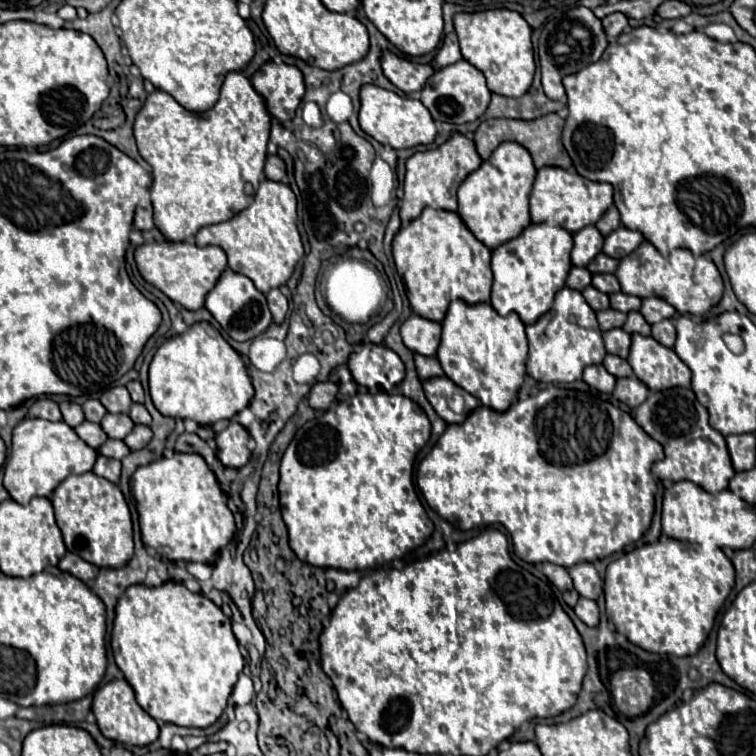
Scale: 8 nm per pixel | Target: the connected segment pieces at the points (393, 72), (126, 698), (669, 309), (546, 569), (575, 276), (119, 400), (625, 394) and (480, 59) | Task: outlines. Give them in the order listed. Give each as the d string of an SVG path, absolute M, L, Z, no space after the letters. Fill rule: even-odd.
M383 52L381 64L383 64L383 74L405 94L421 92L425 88L425 82L433 74L433 68L429 64L415 64L391 52Z
M113 680L101 686L93 698L93 714L97 718L97 726L101 734L123 746L149 746L159 736L157 722L137 704L135 692L127 684L127 680Z
M645 298L639 312L643 314L643 318L649 324L657 324L657 322L661 322L665 318L675 316L675 308L671 304L667 304L665 300L659 300L659 298Z
M543 564L543 574L545 574L547 580L549 580L551 584L555 584L561 592L573 590L571 576L567 574L567 570L565 570L563 566L557 566L557 564Z
M573 266L569 276L567 276L567 288L583 292L589 284L591 284L591 274L587 272L587 268L575 268Z
M115 386L115 388L107 390L107 392L103 392L101 398L99 398L99 402L111 414L127 414L129 408L131 408L131 404L133 404L125 386Z
M617 378L617 386L613 390L613 396L629 408L637 408L639 404L643 404L643 400L647 400L647 394L649 388L637 378Z
M483 10L475 14L457 14L453 18L453 24L463 60L473 64L485 76L487 86L493 94L519 98L523 92L527 92L535 74L535 58L531 28L521 14L511 10ZM491 64L497 66L497 72L491 70Z

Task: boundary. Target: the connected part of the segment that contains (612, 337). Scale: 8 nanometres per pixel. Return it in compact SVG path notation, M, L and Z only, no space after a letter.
M613 328L611 332L603 332L603 340L605 340L605 348L609 354L615 354L619 358L629 356L631 336L627 332L623 332L621 328Z

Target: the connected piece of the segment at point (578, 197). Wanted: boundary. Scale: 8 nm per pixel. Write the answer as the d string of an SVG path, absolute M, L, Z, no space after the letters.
M541 168L537 170L537 178L531 190L531 222L533 224L557 224L567 232L575 234L585 226L597 224L597 220L613 206L613 188L605 182L583 180L577 172L569 172L563 168Z

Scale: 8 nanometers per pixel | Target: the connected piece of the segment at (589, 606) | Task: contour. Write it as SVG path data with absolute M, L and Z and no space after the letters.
M579 598L577 606L575 606L575 614L589 626L589 628L595 628L599 624L599 608L593 600L587 600L587 598Z

